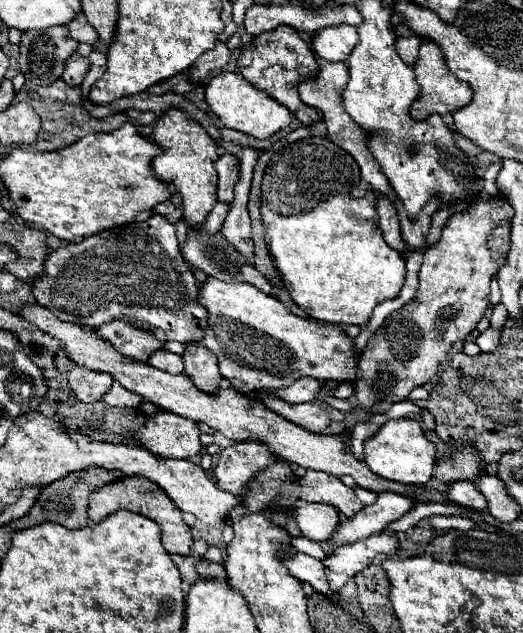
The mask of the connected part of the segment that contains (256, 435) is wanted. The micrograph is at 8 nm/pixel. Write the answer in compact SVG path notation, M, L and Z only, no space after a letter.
M24 304L22 310L18 312L24 320L28 320L30 324L36 324L42 332L50 334L52 338L60 340L66 356L82 368L88 370L96 370L96 372L108 372L110 376L114 376L114 380L118 380L126 390L132 390L140 396L144 396L148 402L162 406L174 414L180 414L184 418L190 418L194 422L204 422L212 428L216 428L218 432L222 432L226 438L234 440L234 442L248 442L248 440L256 440L266 444L272 454L276 454L278 458L284 458L288 462L294 462L306 470L320 470L332 476L352 476L356 480L356 484L360 488L372 490L376 494L392 490L392 492L406 492L408 486L400 484L400 482L390 482L384 480L380 476L376 476L374 472L368 470L368 466L360 460L356 460L352 456L352 452L342 452L346 442L350 442L350 434L342 432L342 434L312 434L284 418L280 418L276 412L272 412L270 408L266 408L262 402L254 402L250 396L240 396L240 392L236 392L234 388L220 388L218 394L204 394L200 392L192 380L188 380L186 374L178 374L172 376L168 372L162 372L150 364L140 364L134 360L128 360L124 356L120 356L112 344L106 344L104 340L100 340L88 326L82 324L72 324L72 322L62 322L58 320L48 308L40 306L40 304Z

